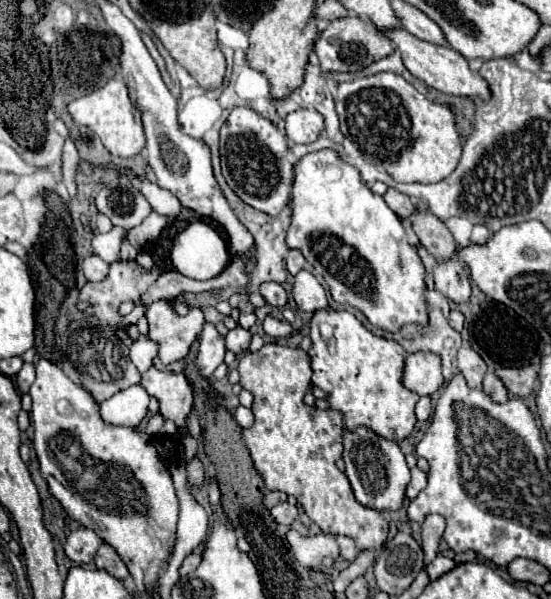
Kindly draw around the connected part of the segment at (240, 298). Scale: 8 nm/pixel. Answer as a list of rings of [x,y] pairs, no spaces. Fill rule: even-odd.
[[[234,293],[228,301],[230,301],[230,305],[232,305],[232,307],[238,307],[242,313],[250,313],[250,311],[254,311],[254,307],[250,305],[250,301],[248,301],[248,295],[246,295],[246,293]]]

